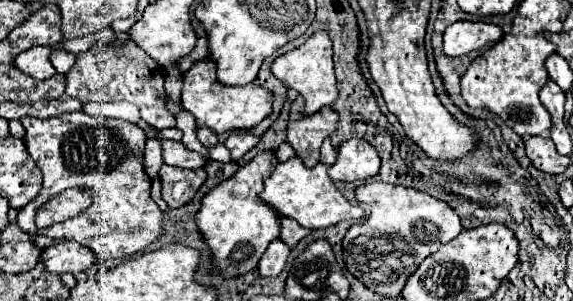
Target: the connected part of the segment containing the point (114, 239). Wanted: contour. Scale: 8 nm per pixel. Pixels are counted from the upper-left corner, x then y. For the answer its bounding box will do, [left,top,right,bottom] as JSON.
[17,111,163,259]

